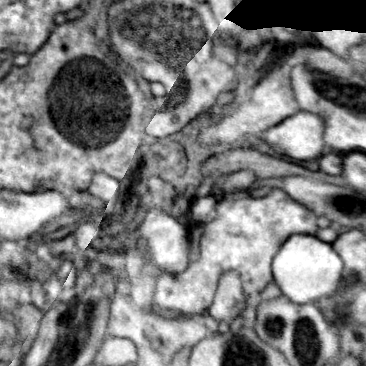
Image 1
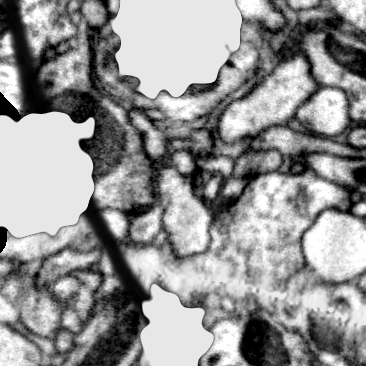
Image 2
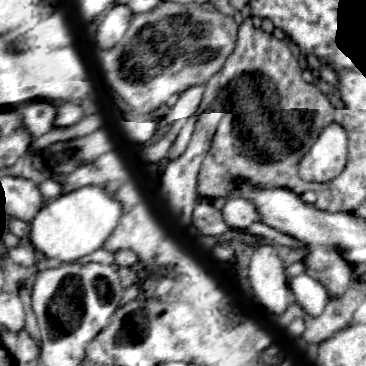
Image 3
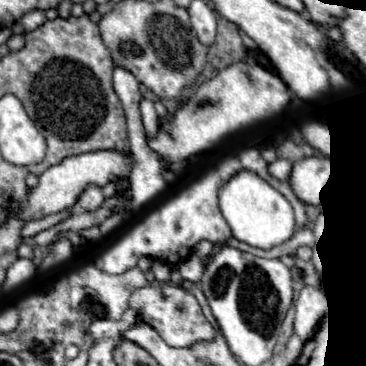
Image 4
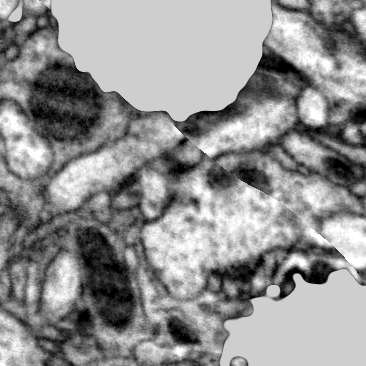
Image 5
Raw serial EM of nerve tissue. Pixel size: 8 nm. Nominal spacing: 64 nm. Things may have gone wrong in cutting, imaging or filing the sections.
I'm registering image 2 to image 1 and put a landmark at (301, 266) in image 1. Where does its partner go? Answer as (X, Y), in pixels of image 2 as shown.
(333, 243)

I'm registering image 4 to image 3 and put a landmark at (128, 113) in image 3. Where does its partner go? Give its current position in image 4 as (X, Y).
(181, 106)

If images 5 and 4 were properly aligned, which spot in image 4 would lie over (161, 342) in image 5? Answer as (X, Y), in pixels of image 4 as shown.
(82, 317)

